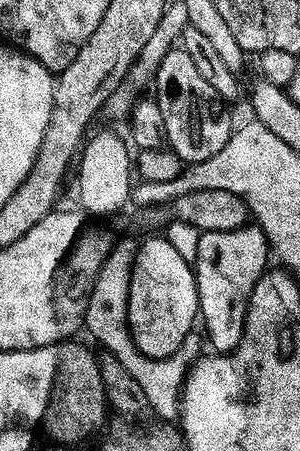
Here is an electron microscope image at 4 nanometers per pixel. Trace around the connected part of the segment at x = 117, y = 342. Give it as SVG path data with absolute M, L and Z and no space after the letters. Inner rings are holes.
M103 268L88 305L86 330L87 333L92 333L105 346L106 349L104 350L109 355L117 358L122 367L126 368L126 371L130 372L135 380L138 380L138 384L142 386L146 396L149 397L149 406L153 415L160 416L164 419L162 420L164 422L174 422L179 419L182 387L187 382L190 366L195 365L203 355L204 340L199 333L193 332L174 357L162 362L147 358L136 346L136 341L132 338L132 329L128 326L131 283L132 272L126 272L126 268ZM192 342L196 342L196 352L198 354L188 354L188 346L192 346Z

